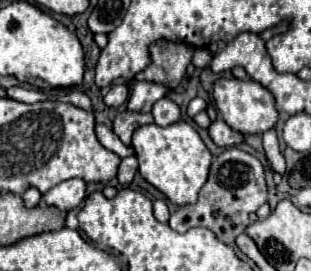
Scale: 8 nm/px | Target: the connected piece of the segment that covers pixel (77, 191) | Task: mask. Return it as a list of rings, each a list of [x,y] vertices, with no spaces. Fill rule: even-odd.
[[[68,179],[52,187],[42,195],[42,203],[54,205],[62,211],[70,211],[78,207],[86,197],[86,183],[82,179]]]

